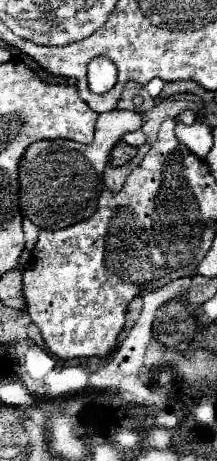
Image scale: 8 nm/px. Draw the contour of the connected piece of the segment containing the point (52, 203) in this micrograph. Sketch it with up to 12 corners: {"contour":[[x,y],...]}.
{"contour":[[134,110],[98,116],[92,144],[40,140],[20,160],[26,248],[88,220]]}

